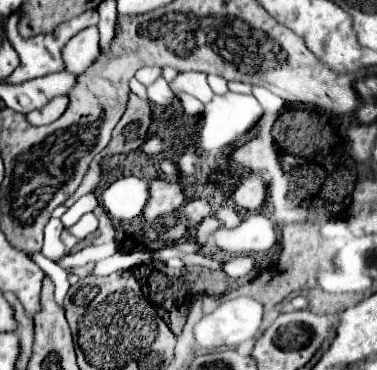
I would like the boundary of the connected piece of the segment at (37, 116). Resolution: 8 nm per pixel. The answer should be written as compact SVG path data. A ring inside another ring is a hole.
M55 96L51 102L47 102L43 108L33 110L27 114L27 122L33 122L33 126L43 126L55 122L67 108L69 98L67 96Z

